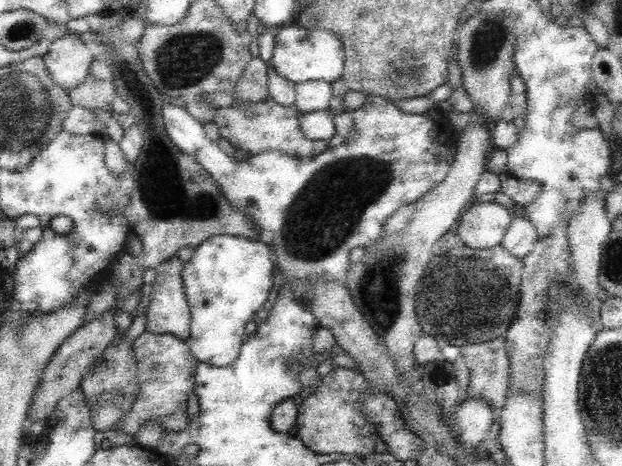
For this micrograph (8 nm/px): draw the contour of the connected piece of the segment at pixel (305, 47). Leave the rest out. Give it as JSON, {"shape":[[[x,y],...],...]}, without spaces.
{"shape":[[[289,23],[275,31],[275,48],[271,63],[278,74],[295,84],[308,81],[324,81],[328,84],[341,78],[346,51],[342,40],[329,29],[314,27],[306,29],[299,24]]]}

